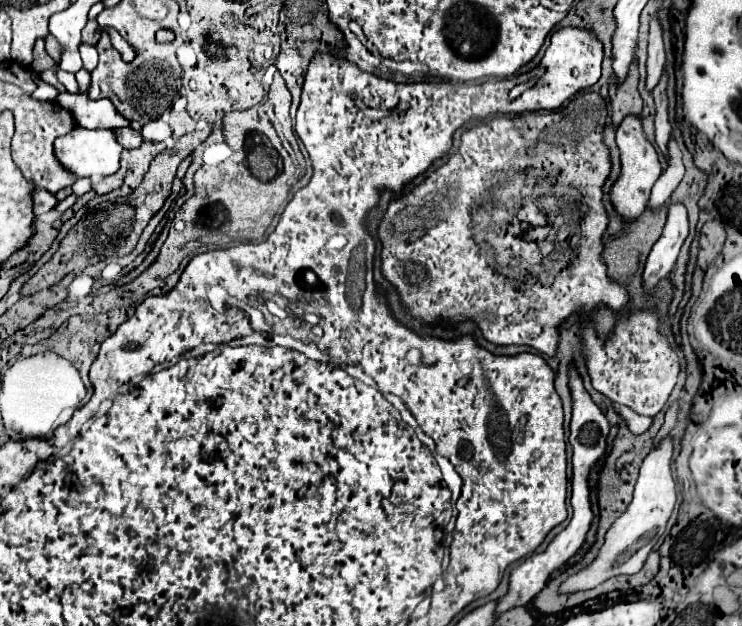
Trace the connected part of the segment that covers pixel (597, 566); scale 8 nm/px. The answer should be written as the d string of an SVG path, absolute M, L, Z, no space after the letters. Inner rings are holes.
M665 436L643 460L641 470L639 470L639 478L635 484L635 492L633 492L633 500L627 506L627 510L611 524L611 528L605 534L605 544L601 546L597 558L587 564L581 572L569 576L561 586L559 586L559 594L573 594L573 592L581 592L581 590L591 590L595 586L599 586L601 582L613 578L613 576L621 576L621 574L637 574L651 548L655 546L655 542L661 538L661 534L665 532L667 520L673 512L675 506L675 480L671 474L671 456L673 456L673 436Z

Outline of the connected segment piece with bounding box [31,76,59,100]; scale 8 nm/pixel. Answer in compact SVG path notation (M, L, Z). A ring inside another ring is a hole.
M37 76L37 80L39 80L39 84L37 84L37 90L31 94L31 98L37 98L37 100L55 100L57 94L59 94L57 88L45 84L39 76Z

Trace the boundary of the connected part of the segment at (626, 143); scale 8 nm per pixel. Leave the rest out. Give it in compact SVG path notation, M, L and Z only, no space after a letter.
M631 114L621 120L621 124L617 128L617 146L621 150L621 176L615 182L615 186L611 188L611 202L623 220L635 220L637 216L643 214L643 210L647 206L651 188L661 174L661 164L659 164L655 148L651 146L651 142L647 140L647 136L643 132L643 126L641 126L641 120L637 114Z

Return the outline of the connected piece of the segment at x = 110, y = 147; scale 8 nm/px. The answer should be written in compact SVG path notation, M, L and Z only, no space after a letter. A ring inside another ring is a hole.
M73 128L69 134L59 136L55 140L55 156L57 160L61 160L61 164L71 170L73 174L77 174L77 178L83 176L95 176L95 174L115 174L119 170L119 160L121 160L121 144L115 138L115 132L109 128L95 128L95 130L87 130L87 128Z

